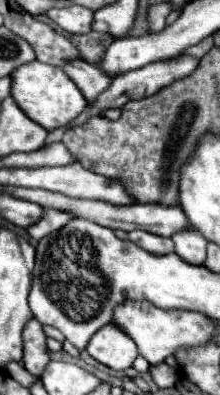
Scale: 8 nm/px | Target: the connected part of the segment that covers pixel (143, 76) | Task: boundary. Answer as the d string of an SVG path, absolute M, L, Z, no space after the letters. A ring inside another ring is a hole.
M177 56L177 58L171 58L171 60L161 60L161 62L151 62L143 68L137 68L133 72L127 72L127 74L121 74L121 76L115 76L111 86L97 98L95 104L89 104L89 106L95 106L95 108L101 108L101 110L107 110L107 108L119 108L123 106L125 102L129 100L139 100L139 98L145 98L145 96L151 96L155 94L157 90L165 88L167 84L171 84L173 80L177 78L183 78L187 74L191 74L195 68L197 68L199 60L197 58L191 58L191 56Z

